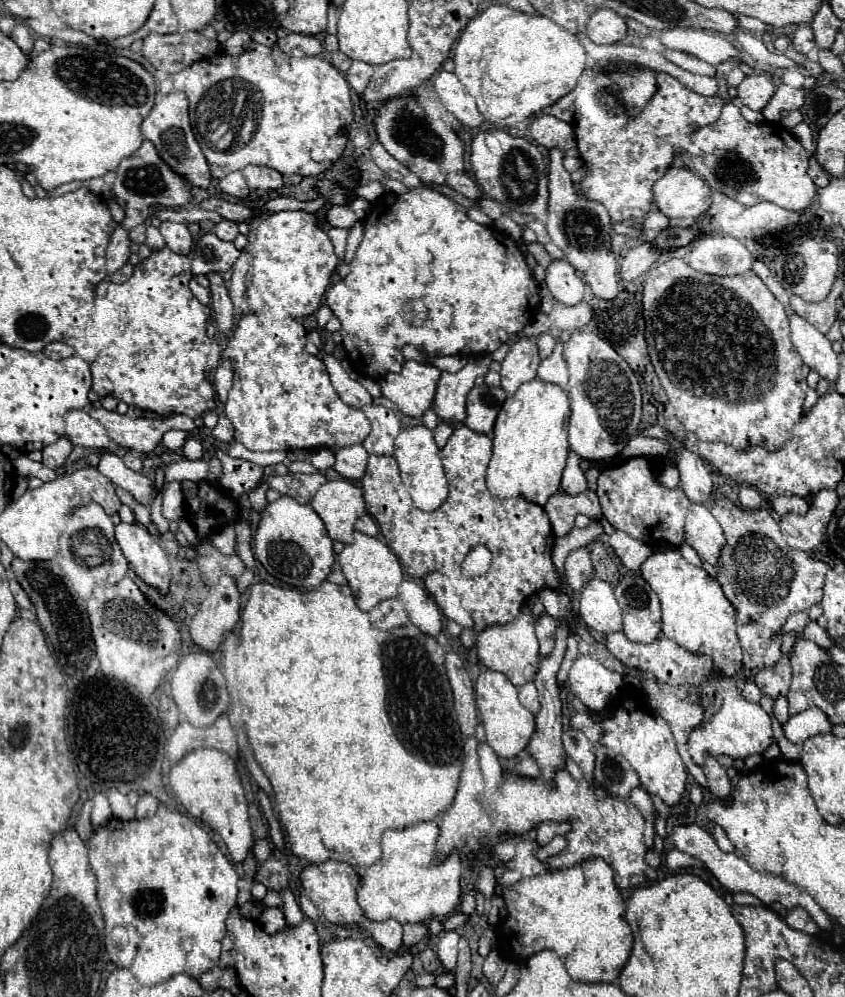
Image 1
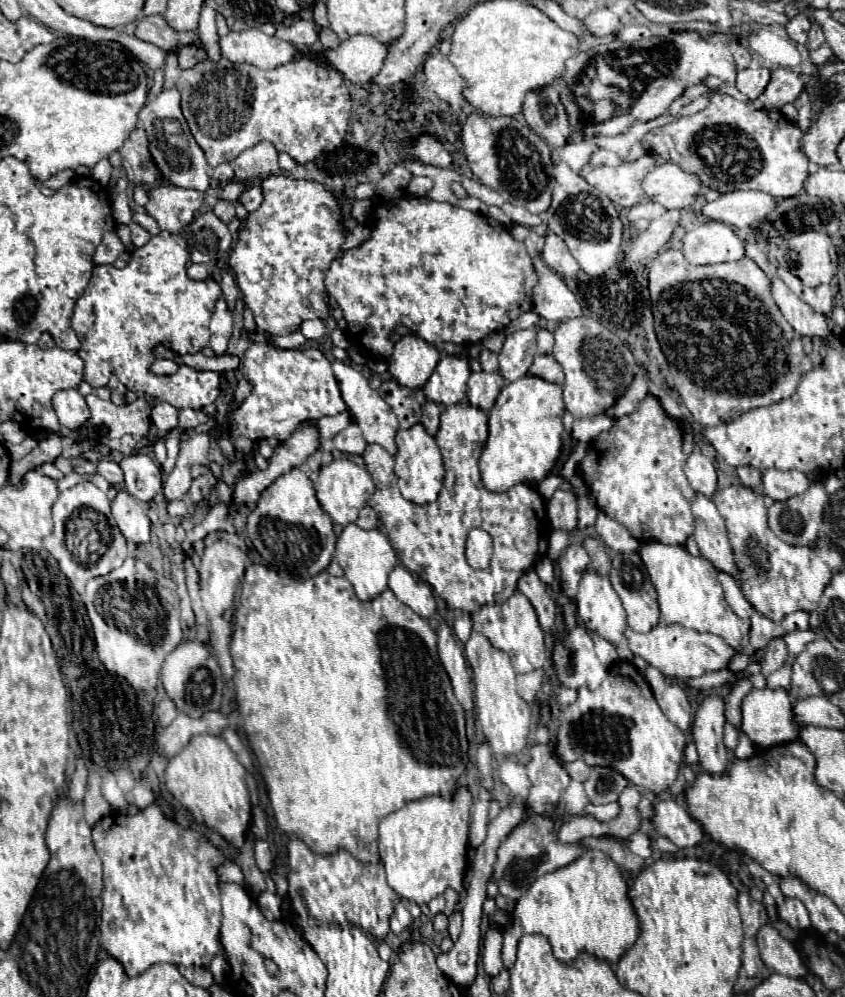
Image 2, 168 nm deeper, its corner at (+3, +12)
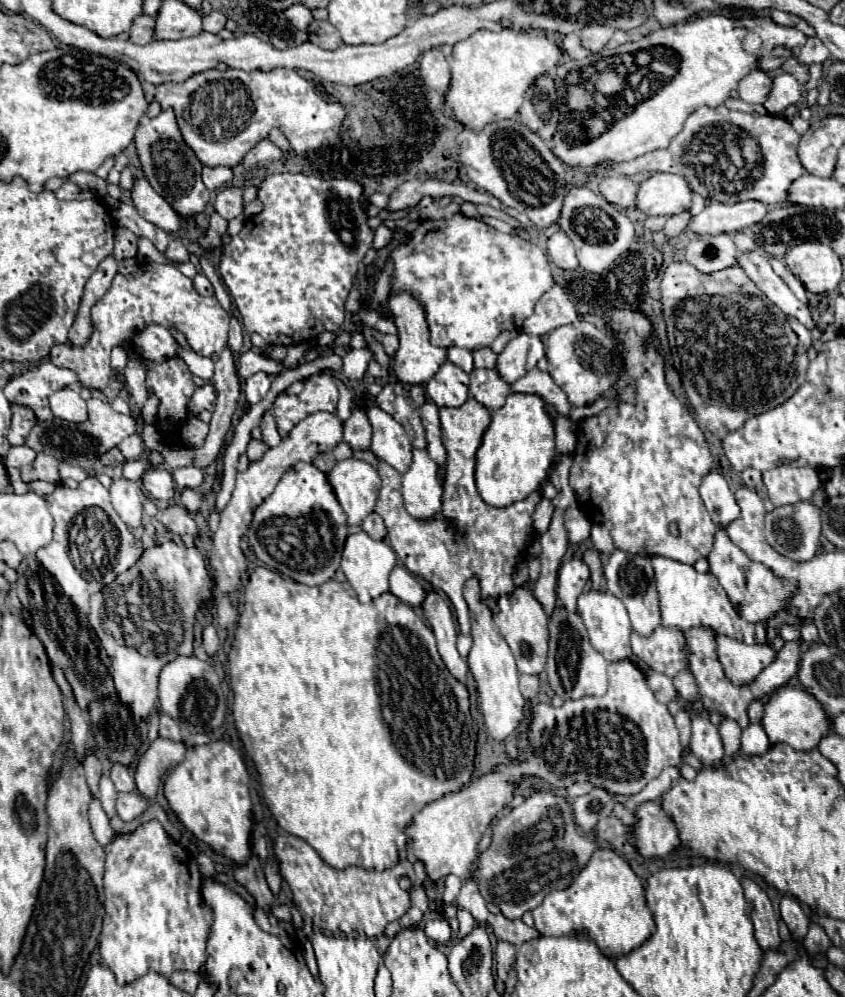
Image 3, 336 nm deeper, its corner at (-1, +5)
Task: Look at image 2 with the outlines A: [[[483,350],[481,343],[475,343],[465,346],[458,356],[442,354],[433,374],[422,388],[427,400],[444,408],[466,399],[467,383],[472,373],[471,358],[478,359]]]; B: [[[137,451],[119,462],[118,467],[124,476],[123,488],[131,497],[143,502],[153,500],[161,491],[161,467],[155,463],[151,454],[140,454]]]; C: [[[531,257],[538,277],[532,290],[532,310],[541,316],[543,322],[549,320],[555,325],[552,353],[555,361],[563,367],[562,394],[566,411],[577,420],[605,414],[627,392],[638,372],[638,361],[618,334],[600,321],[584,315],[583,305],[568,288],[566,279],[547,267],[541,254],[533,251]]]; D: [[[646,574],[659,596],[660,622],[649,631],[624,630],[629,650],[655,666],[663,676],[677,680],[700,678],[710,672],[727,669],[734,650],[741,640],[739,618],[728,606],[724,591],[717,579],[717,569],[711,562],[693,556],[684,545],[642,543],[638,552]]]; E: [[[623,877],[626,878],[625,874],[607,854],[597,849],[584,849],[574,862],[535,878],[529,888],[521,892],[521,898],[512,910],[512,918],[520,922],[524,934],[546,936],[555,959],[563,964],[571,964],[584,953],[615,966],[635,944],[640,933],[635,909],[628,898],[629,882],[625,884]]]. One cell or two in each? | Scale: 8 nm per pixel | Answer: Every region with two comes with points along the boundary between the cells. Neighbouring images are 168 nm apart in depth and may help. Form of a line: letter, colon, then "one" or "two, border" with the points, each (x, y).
A: one
B: one
C: two, border (583, 315), (564, 319), (554, 324)
D: two, border (660, 621), (667, 624), (677, 623), (700, 632), (713, 633), (718, 635), (729, 646)
E: one

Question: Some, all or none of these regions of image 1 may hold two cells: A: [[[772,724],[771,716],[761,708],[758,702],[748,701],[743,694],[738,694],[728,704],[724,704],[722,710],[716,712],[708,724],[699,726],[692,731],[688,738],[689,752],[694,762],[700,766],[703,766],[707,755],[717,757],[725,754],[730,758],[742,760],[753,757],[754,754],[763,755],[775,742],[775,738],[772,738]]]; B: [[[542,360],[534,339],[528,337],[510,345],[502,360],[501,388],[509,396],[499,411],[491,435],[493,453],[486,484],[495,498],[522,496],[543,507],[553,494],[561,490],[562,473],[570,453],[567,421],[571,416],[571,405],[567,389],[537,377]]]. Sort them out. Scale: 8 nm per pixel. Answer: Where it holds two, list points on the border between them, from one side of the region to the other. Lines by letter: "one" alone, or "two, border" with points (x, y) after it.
A: one
B: two, border (536, 377), (524, 381), (509, 394)

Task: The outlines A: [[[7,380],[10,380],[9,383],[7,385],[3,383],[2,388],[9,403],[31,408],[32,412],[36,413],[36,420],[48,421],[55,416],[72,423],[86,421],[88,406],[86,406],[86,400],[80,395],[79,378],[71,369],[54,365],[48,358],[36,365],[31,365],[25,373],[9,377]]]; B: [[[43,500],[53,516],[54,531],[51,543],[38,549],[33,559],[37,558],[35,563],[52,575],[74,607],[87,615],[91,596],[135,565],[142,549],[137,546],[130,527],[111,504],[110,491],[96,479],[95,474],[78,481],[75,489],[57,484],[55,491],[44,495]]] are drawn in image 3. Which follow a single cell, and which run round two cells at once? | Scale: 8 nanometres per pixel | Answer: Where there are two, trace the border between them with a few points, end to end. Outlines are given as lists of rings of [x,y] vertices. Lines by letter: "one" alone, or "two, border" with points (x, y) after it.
A: two, border (78, 387), (70, 385), (59, 388), (48, 398), (48, 404), (53, 416)
B: one

